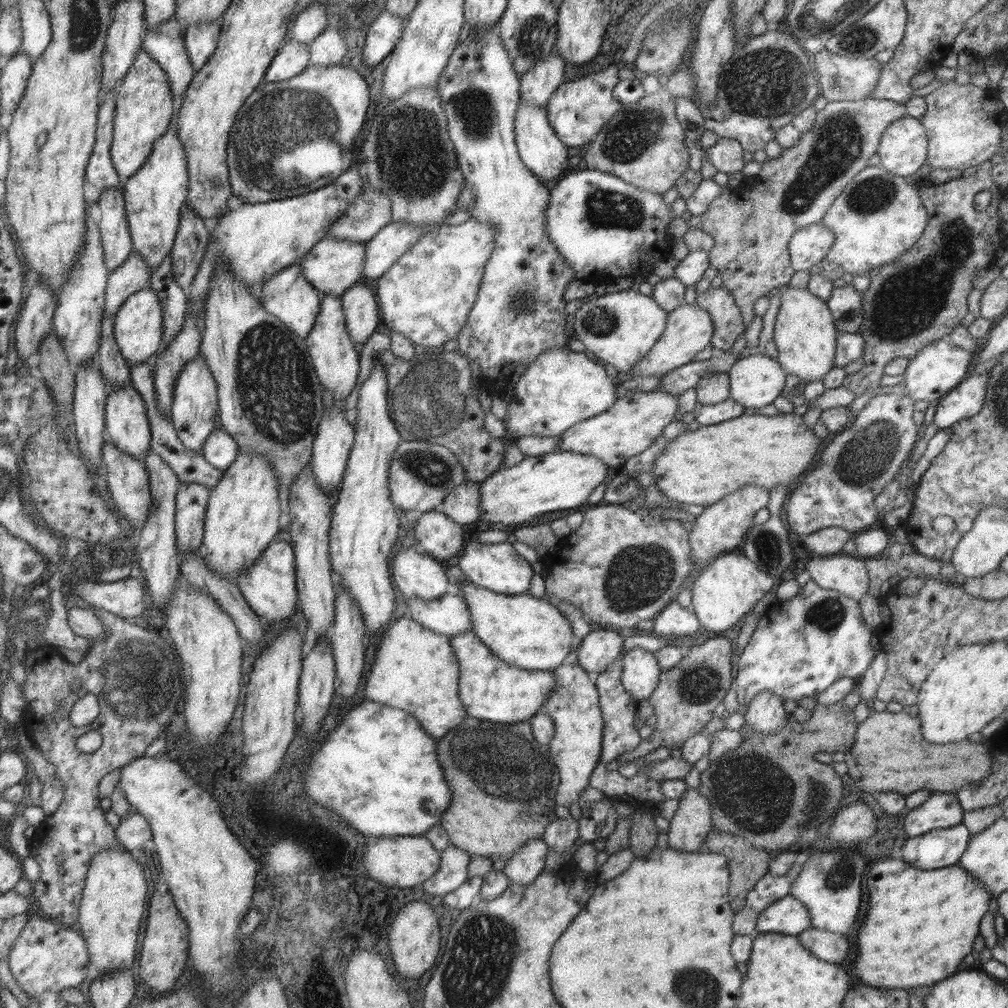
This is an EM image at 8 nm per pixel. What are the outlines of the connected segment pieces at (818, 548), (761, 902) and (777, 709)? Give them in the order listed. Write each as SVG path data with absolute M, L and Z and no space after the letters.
M840 527L822 528L810 535L801 536L802 544L812 550L815 556L832 556L843 554L842 548L848 540L854 538L851 531Z
M768 872L749 890L746 906L761 913L768 905L788 896L790 887L791 883L786 875L778 876Z
M760 692L748 704L745 722L761 733L775 733L776 729L785 725L789 716L782 699L772 692Z

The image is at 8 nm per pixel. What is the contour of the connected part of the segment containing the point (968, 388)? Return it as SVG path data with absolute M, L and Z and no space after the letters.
M989 371L982 375L970 373L940 400L933 423L939 429L945 429L954 426L959 420L978 414L985 401L988 377Z

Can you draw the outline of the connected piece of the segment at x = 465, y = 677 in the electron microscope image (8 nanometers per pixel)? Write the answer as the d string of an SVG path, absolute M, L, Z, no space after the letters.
M462 632L449 637L450 646L460 665L459 696L467 715L480 720L495 723L522 723L530 720L534 713L541 711L541 704L548 700L552 690L556 688L556 679L550 671L526 670L512 666L498 658L473 632Z

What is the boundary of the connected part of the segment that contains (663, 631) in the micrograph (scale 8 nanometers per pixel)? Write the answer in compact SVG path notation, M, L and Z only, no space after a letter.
M676 600L665 606L653 621L652 632L670 640L678 640L679 636L690 636L701 631L696 614Z

